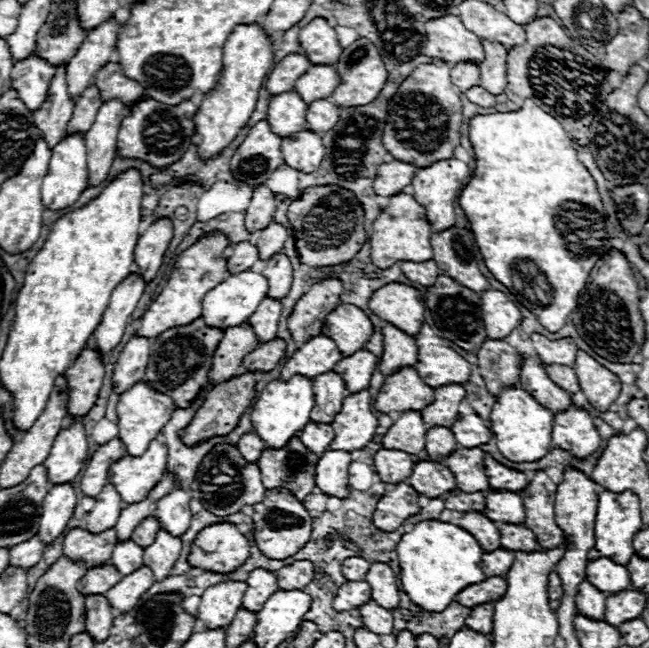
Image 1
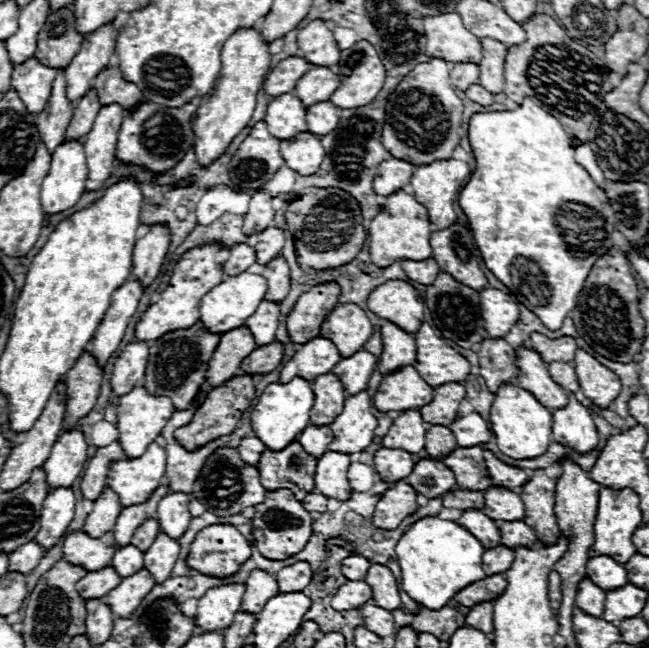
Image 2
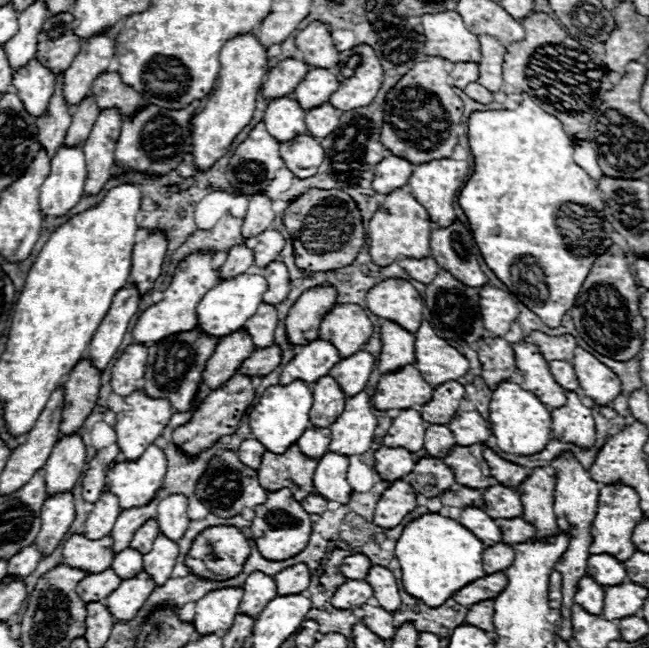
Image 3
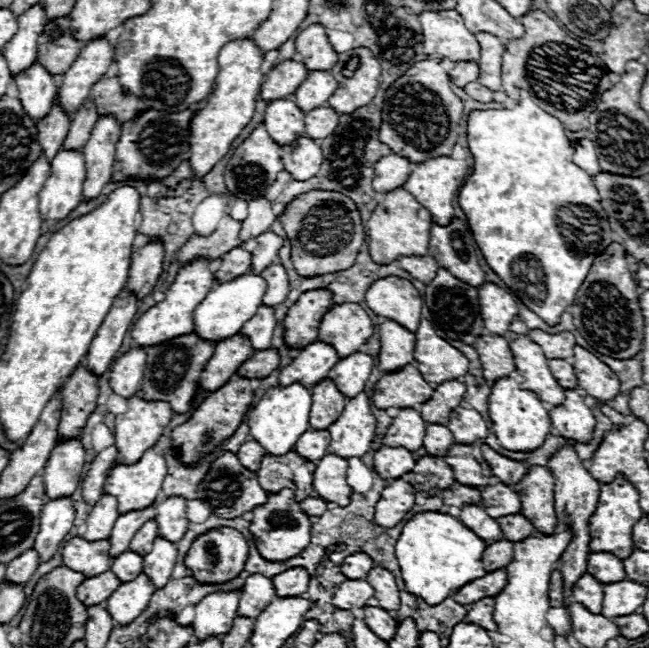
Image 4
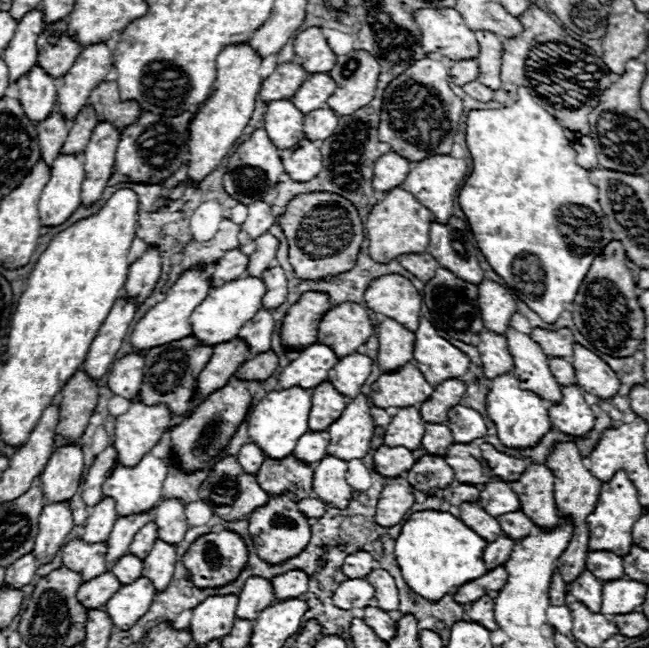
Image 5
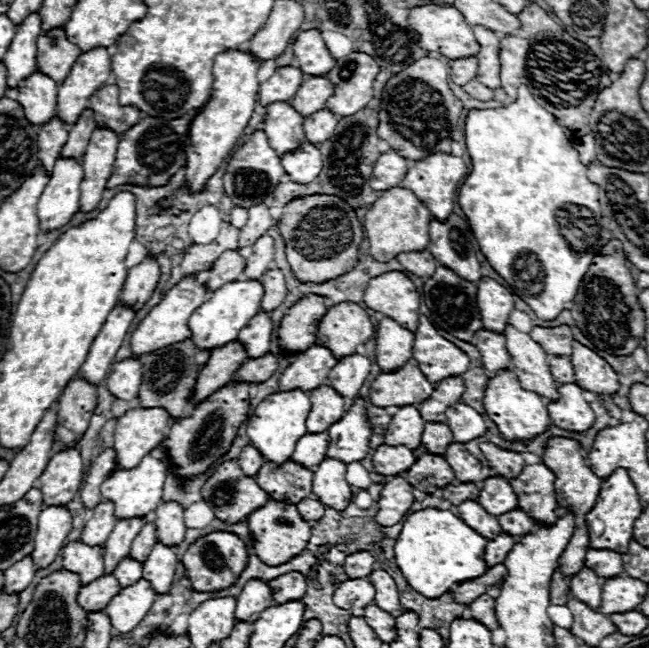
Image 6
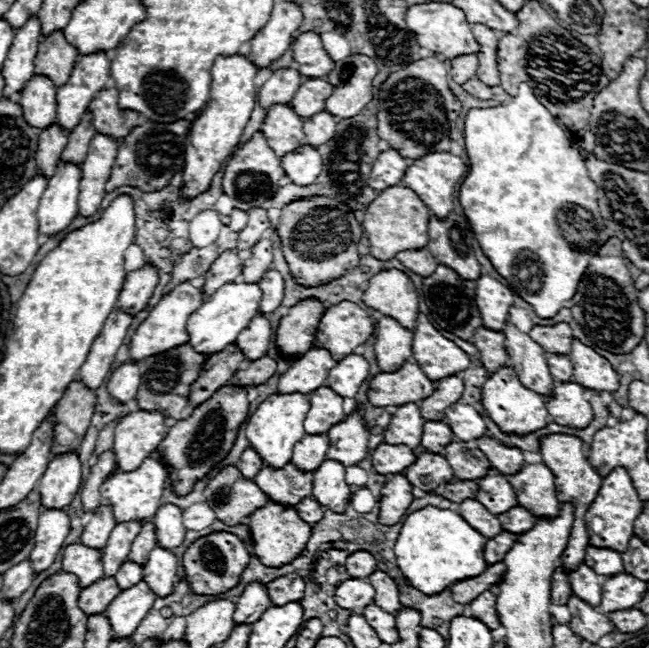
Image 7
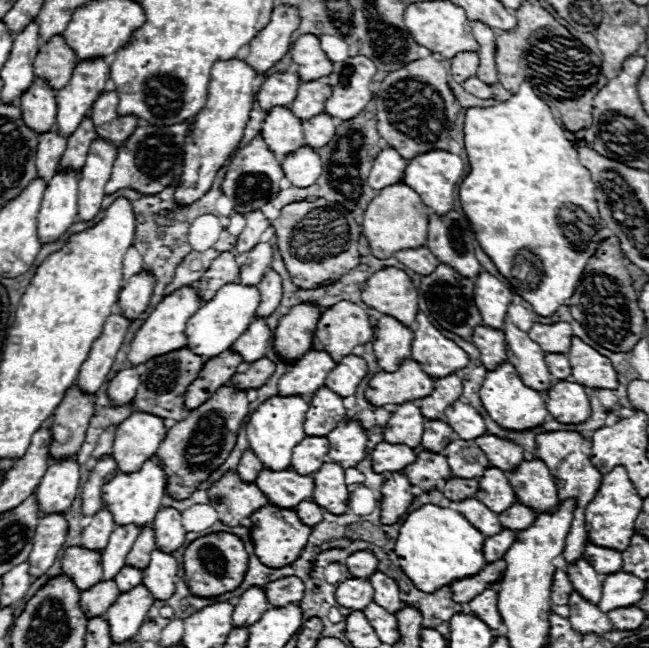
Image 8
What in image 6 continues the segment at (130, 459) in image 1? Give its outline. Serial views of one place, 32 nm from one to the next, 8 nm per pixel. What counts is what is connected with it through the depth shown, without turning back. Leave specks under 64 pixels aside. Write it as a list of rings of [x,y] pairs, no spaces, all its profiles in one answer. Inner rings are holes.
[[[146,456],[132,470],[114,470],[110,478],[102,484],[100,492],[104,500],[110,500],[114,504],[114,514],[118,520],[128,520],[134,516],[148,516],[150,512],[158,508],[158,504],[162,504],[162,488],[164,488],[166,476],[168,476],[168,466],[162,460]]]

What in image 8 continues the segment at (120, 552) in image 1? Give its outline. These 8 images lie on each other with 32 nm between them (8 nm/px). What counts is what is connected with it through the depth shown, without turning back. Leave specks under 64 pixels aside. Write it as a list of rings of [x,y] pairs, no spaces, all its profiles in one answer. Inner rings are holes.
[[[124,566],[122,572],[118,572],[114,580],[118,584],[118,590],[126,592],[126,590],[130,590],[130,588],[134,588],[134,586],[138,586],[142,582],[142,570],[132,568],[132,566]]]

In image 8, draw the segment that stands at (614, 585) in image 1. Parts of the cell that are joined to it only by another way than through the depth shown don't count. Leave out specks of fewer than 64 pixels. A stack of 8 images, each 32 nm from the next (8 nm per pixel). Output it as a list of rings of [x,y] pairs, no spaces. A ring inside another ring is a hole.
[[[586,540],[584,558],[590,562],[590,566],[596,568],[598,574],[612,574],[622,568],[622,554],[614,548],[596,546],[590,540]]]

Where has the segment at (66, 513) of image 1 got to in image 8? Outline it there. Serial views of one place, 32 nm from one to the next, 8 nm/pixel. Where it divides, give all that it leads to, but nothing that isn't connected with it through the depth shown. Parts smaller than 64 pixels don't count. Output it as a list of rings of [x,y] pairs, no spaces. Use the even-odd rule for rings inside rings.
[[[48,514],[40,518],[34,536],[34,548],[28,556],[32,580],[46,574],[48,568],[54,564],[56,554],[66,540],[66,534],[68,534],[68,522],[64,514]]]

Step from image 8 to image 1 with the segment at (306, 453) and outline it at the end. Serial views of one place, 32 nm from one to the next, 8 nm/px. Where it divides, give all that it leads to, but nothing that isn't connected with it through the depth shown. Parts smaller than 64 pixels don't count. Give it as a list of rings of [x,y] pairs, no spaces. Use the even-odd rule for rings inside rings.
[[[316,422],[306,424],[306,428],[300,434],[302,444],[306,444],[306,448],[310,448],[310,452],[314,452],[316,456],[326,452],[332,438],[334,438],[334,432],[330,424],[316,424]]]

